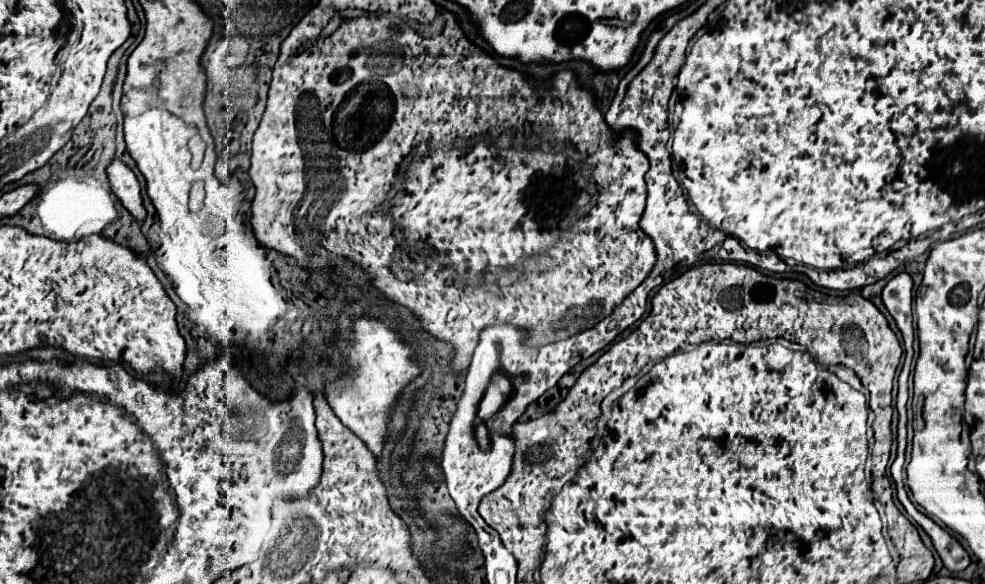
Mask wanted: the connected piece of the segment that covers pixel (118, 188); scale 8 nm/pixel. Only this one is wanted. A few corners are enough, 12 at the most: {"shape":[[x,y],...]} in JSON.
{"shape":[[113,158],[107,176],[113,194],[139,220],[145,218],[133,170]]}

